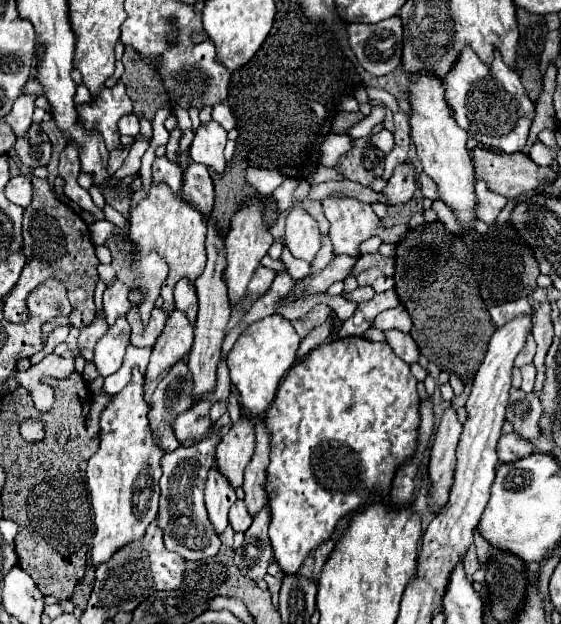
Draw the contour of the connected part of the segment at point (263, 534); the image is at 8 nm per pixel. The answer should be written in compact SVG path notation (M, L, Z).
M264 505L260 513L256 513L250 529L244 533L244 545L234 555L238 569L250 579L264 579L268 565L274 561L272 545L268 539L268 523L270 509Z

